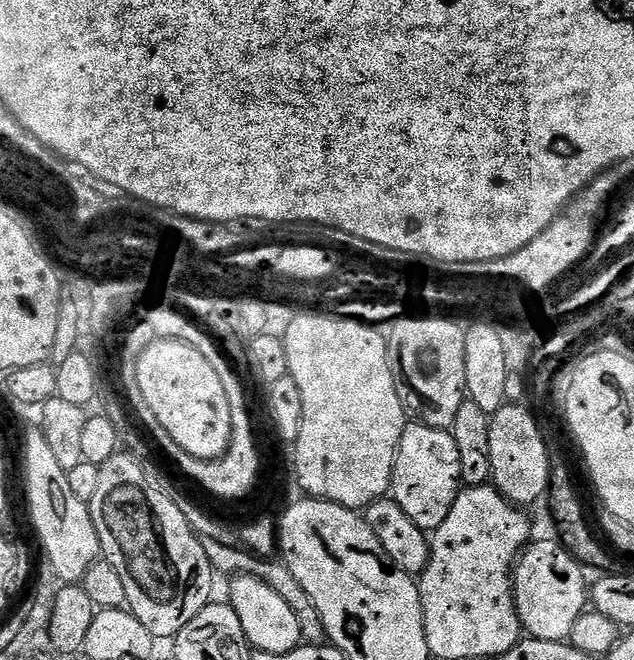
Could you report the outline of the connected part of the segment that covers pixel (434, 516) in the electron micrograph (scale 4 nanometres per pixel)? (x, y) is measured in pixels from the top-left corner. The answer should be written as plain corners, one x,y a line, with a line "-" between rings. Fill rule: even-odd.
412,422
405,427
396,451
390,496
402,506
414,526
431,534
446,522
446,514
450,514
450,506
454,506
456,496
462,490
461,474
458,446
454,446
451,431

